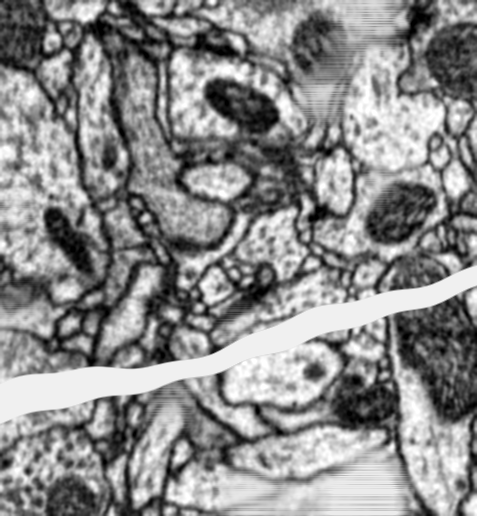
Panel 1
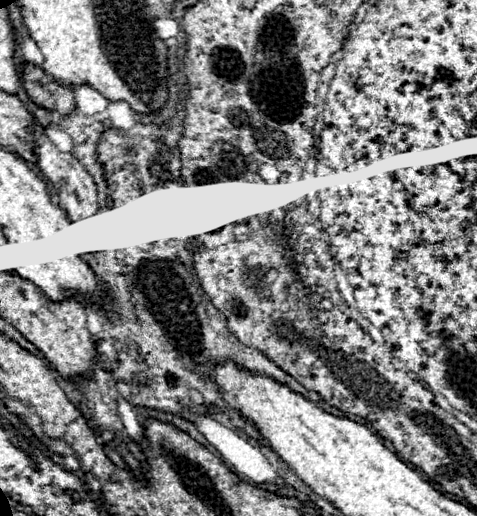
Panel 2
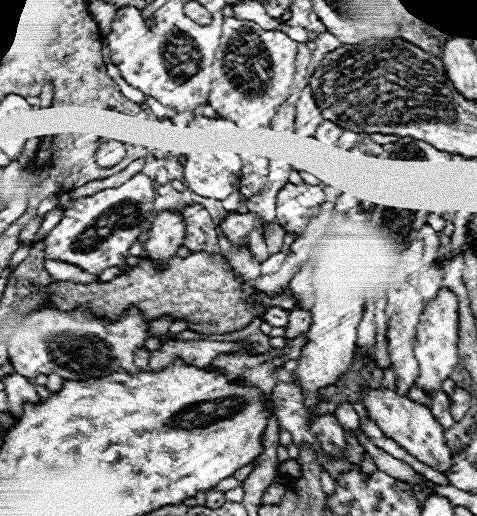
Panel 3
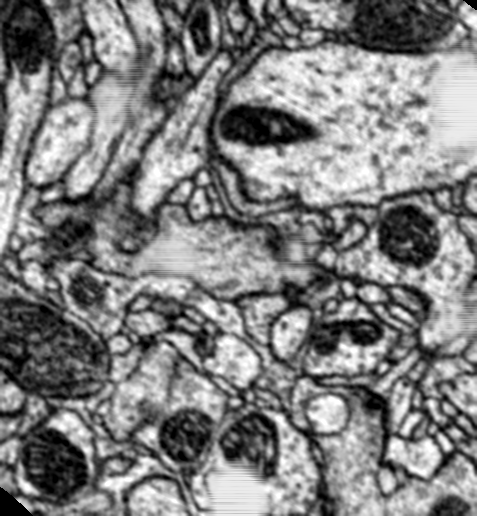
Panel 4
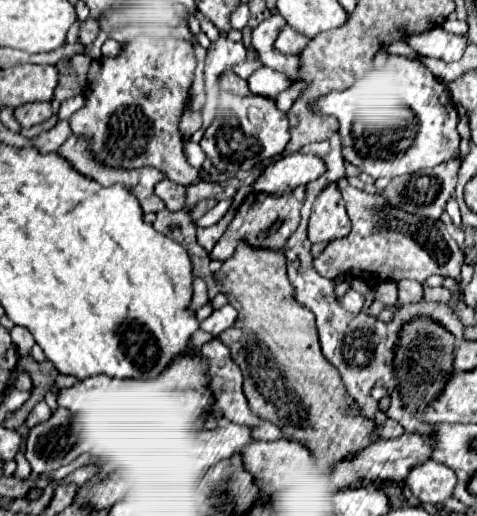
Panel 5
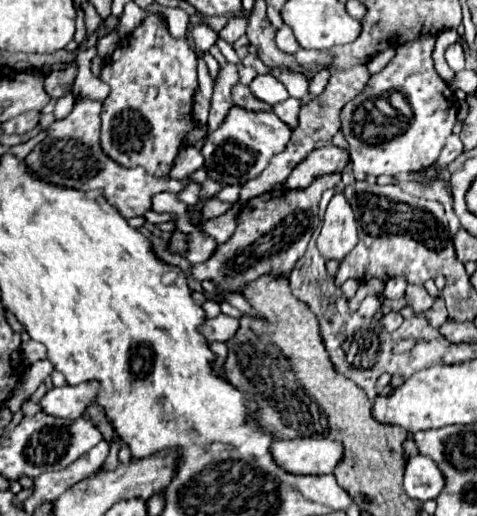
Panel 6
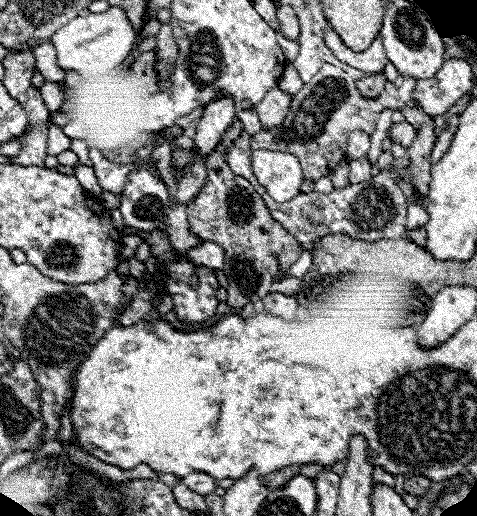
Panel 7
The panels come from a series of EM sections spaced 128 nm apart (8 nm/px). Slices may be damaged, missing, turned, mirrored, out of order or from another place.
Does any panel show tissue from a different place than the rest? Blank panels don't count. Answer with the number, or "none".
2

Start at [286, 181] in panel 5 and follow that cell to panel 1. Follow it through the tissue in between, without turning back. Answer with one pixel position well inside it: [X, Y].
[225, 182]

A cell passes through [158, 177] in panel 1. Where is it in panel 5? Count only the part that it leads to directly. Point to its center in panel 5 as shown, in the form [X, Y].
[275, 342]

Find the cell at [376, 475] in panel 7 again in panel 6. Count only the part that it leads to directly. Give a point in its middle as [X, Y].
[154, 507]

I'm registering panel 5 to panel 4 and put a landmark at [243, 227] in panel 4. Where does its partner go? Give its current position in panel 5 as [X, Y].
[209, 274]

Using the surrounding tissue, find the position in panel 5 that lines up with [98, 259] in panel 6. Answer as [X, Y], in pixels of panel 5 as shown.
[106, 257]

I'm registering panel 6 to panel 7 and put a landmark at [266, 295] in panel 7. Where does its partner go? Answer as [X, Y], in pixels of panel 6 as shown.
[223, 313]

